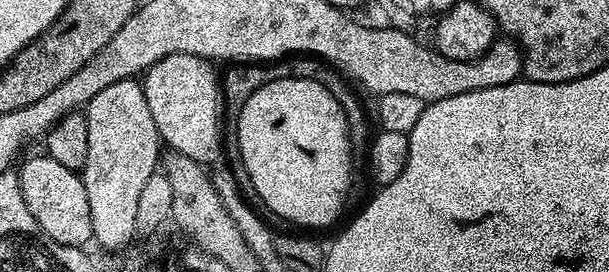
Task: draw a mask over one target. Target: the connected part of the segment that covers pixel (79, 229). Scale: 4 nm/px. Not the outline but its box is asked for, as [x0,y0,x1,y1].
[19,153,93,248]

